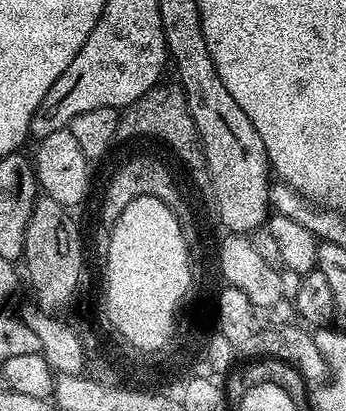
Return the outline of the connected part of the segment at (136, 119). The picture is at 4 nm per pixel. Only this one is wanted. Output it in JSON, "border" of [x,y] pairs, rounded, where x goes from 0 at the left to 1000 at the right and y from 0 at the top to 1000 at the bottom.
{"border":[[[480,204],[448,207],[384,253],[361,258],[344,277],[338,336],[355,341],[382,333],[451,333],[500,363],[514,392],[543,387],[549,401],[575,409],[592,399],[592,382],[584,372],[575,321],[566,319],[564,292],[555,290],[555,275],[543,265],[540,241],[520,207]]]}

